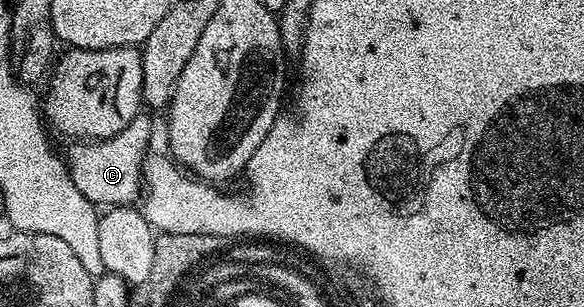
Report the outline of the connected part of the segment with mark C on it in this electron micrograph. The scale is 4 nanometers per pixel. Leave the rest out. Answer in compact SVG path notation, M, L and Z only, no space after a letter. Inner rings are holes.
M140 113L134 121L125 125L125 129L121 129L121 133L108 139L75 141L70 146L67 155L65 151L65 162L73 177L73 185L77 185L77 189L81 189L81 193L88 201L108 208L131 205L140 198L143 189L143 165L147 162L148 154L152 150L151 123L146 119L146 114Z

